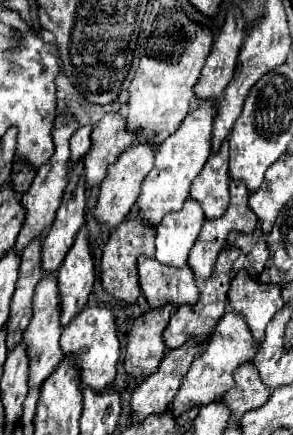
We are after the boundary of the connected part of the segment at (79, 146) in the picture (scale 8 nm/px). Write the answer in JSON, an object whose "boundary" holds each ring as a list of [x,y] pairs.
{"boundary":[[[81,126],[71,136],[71,162],[77,162],[81,156],[85,156],[91,148],[91,126]]]}

